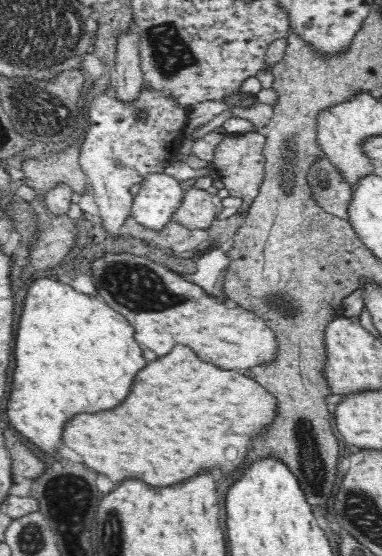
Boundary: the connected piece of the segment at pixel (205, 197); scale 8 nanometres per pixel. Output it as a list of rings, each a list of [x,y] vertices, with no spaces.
[[[191,186],[184,191],[183,202],[172,218],[184,228],[209,230],[221,210],[223,204],[219,196]]]

